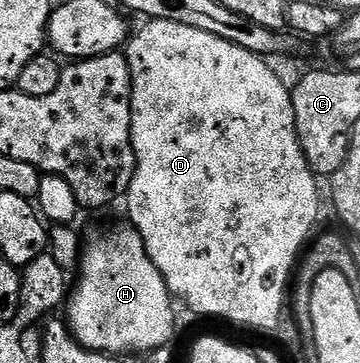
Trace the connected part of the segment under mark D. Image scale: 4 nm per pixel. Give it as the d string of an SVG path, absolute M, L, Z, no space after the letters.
M151 19L145 25L147 27L133 32L124 47L130 66L130 136L136 157L134 176L124 196L126 211L130 214L129 222L140 233L148 249L148 257L152 257L156 269L160 269L175 300L183 299L198 315L215 315L230 323L243 323L258 331L270 331L282 319L282 302L285 299L287 302L292 272L318 219L319 180L308 165L298 140L291 88L282 84L281 77L266 64L269 62L263 56L248 53L248 49L240 49L240 45L224 41L224 37L212 37L212 33L203 33L201 29L191 29L189 25L176 25L176 21L163 19Z

